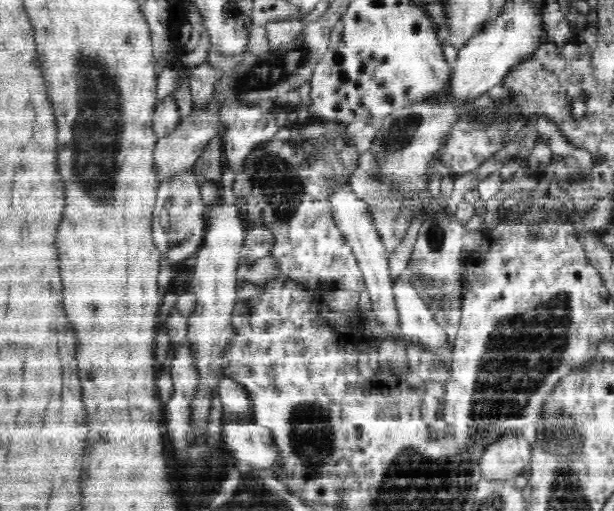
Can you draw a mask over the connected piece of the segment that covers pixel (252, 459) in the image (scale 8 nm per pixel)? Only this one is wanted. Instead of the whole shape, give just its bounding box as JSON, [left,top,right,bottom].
[221,419,280,468]

